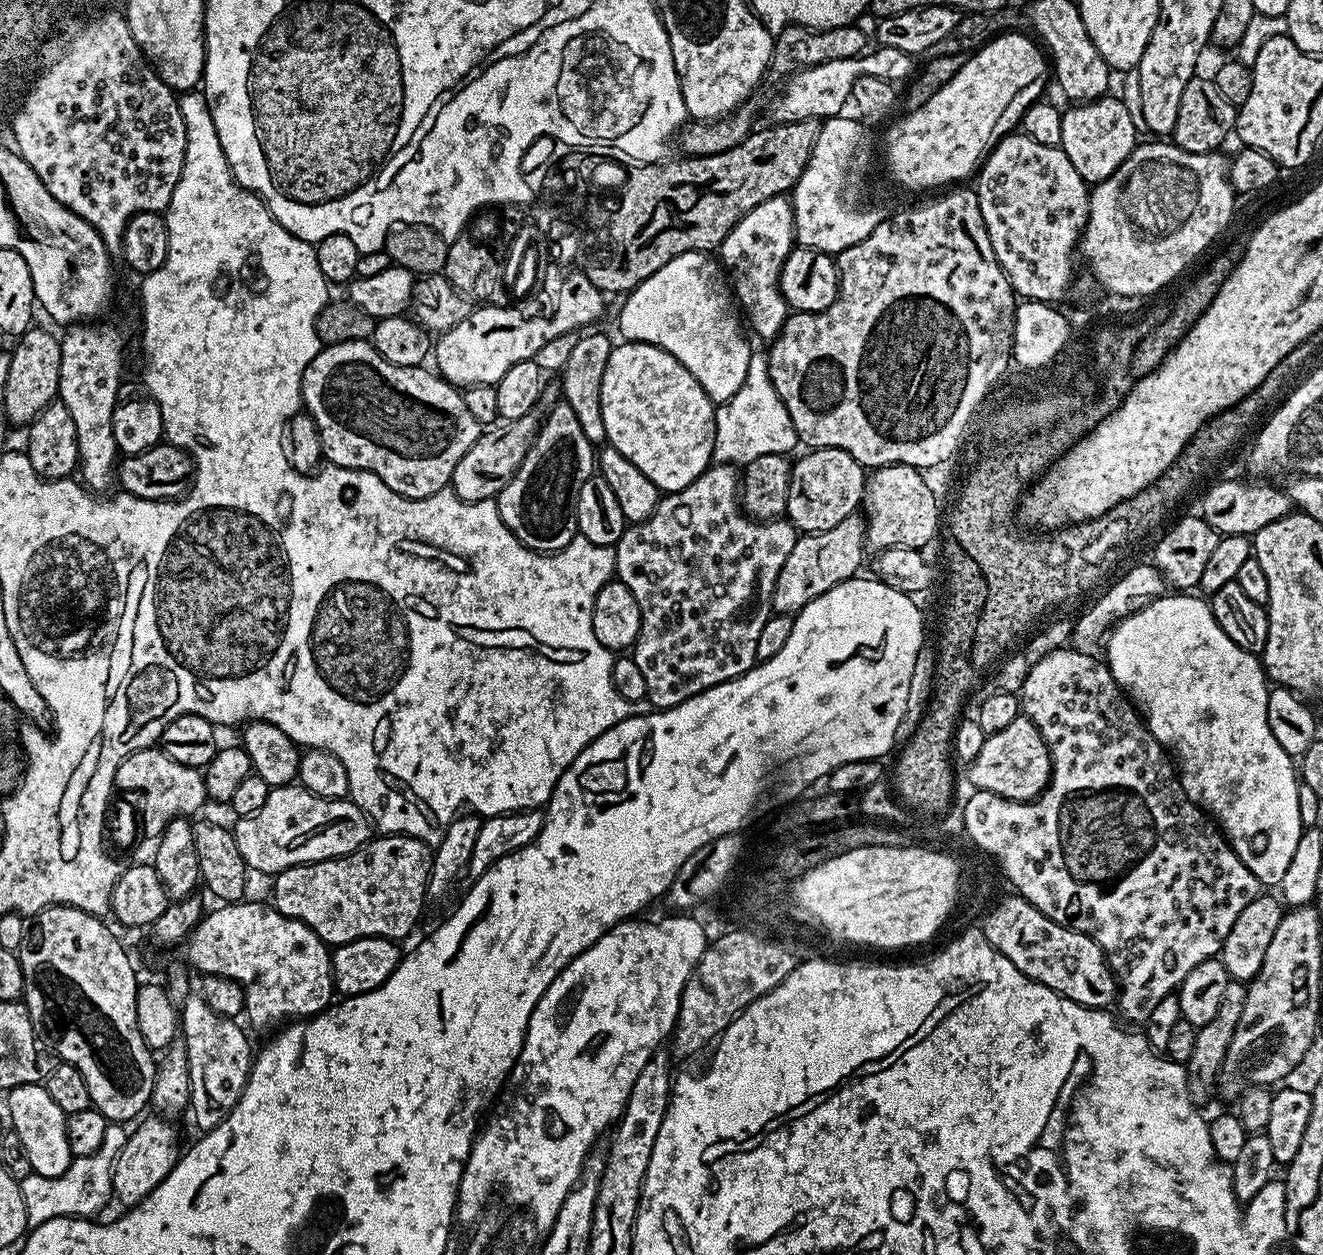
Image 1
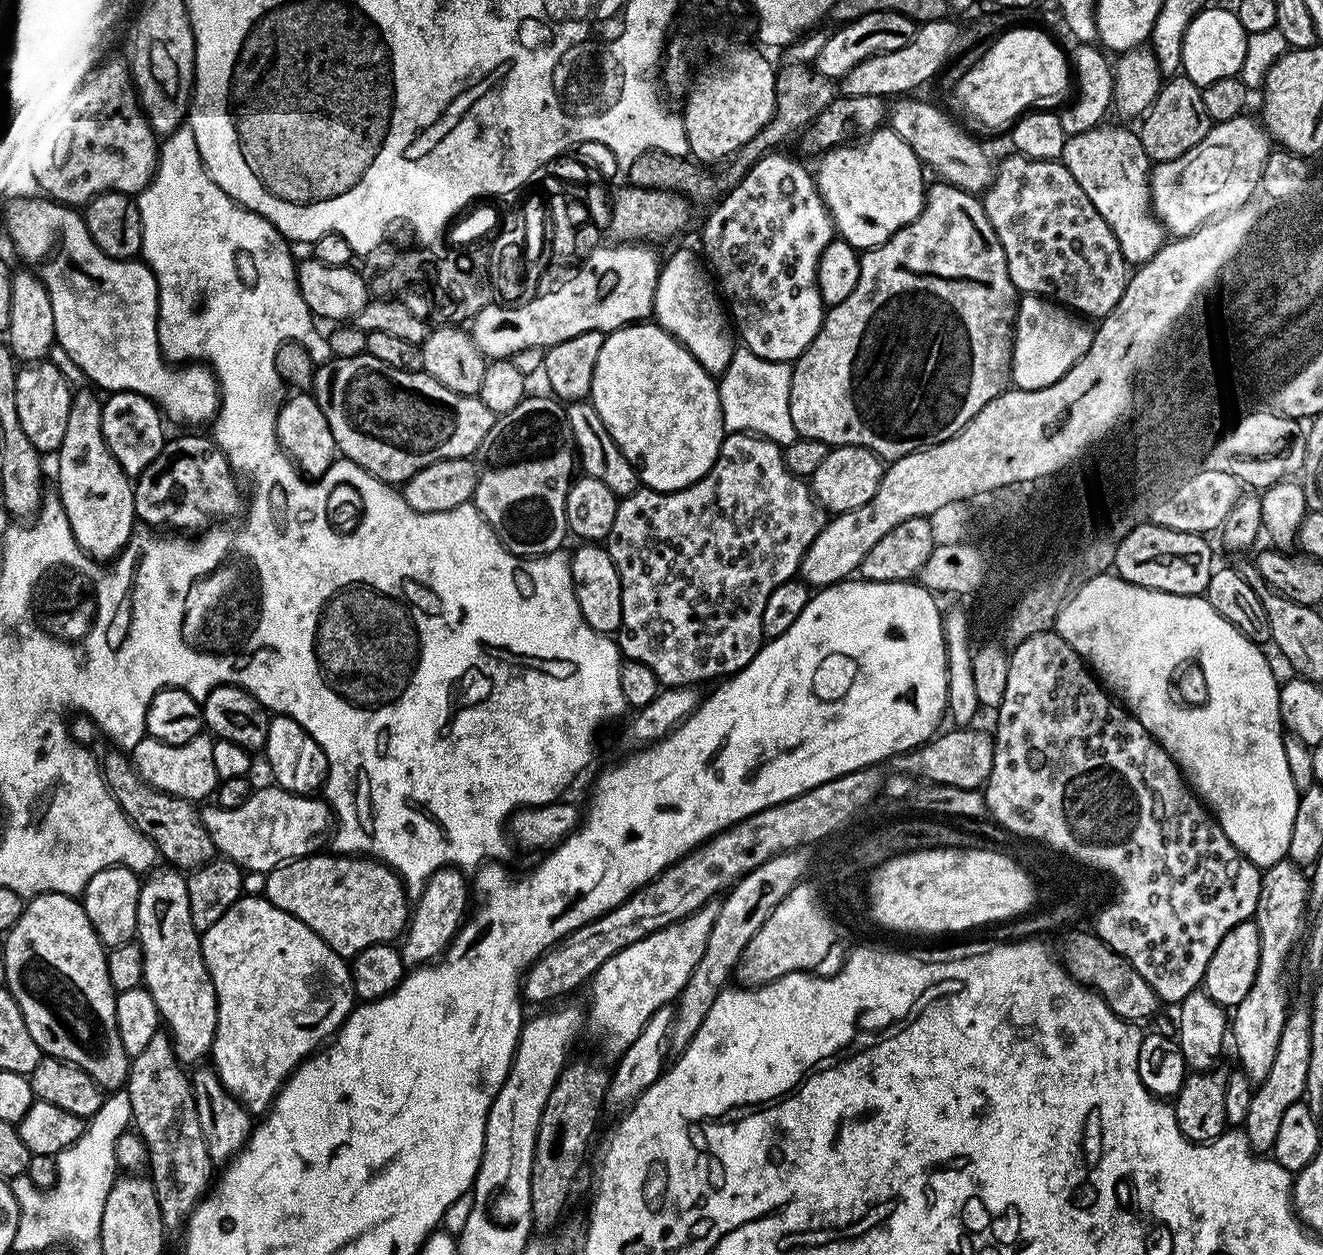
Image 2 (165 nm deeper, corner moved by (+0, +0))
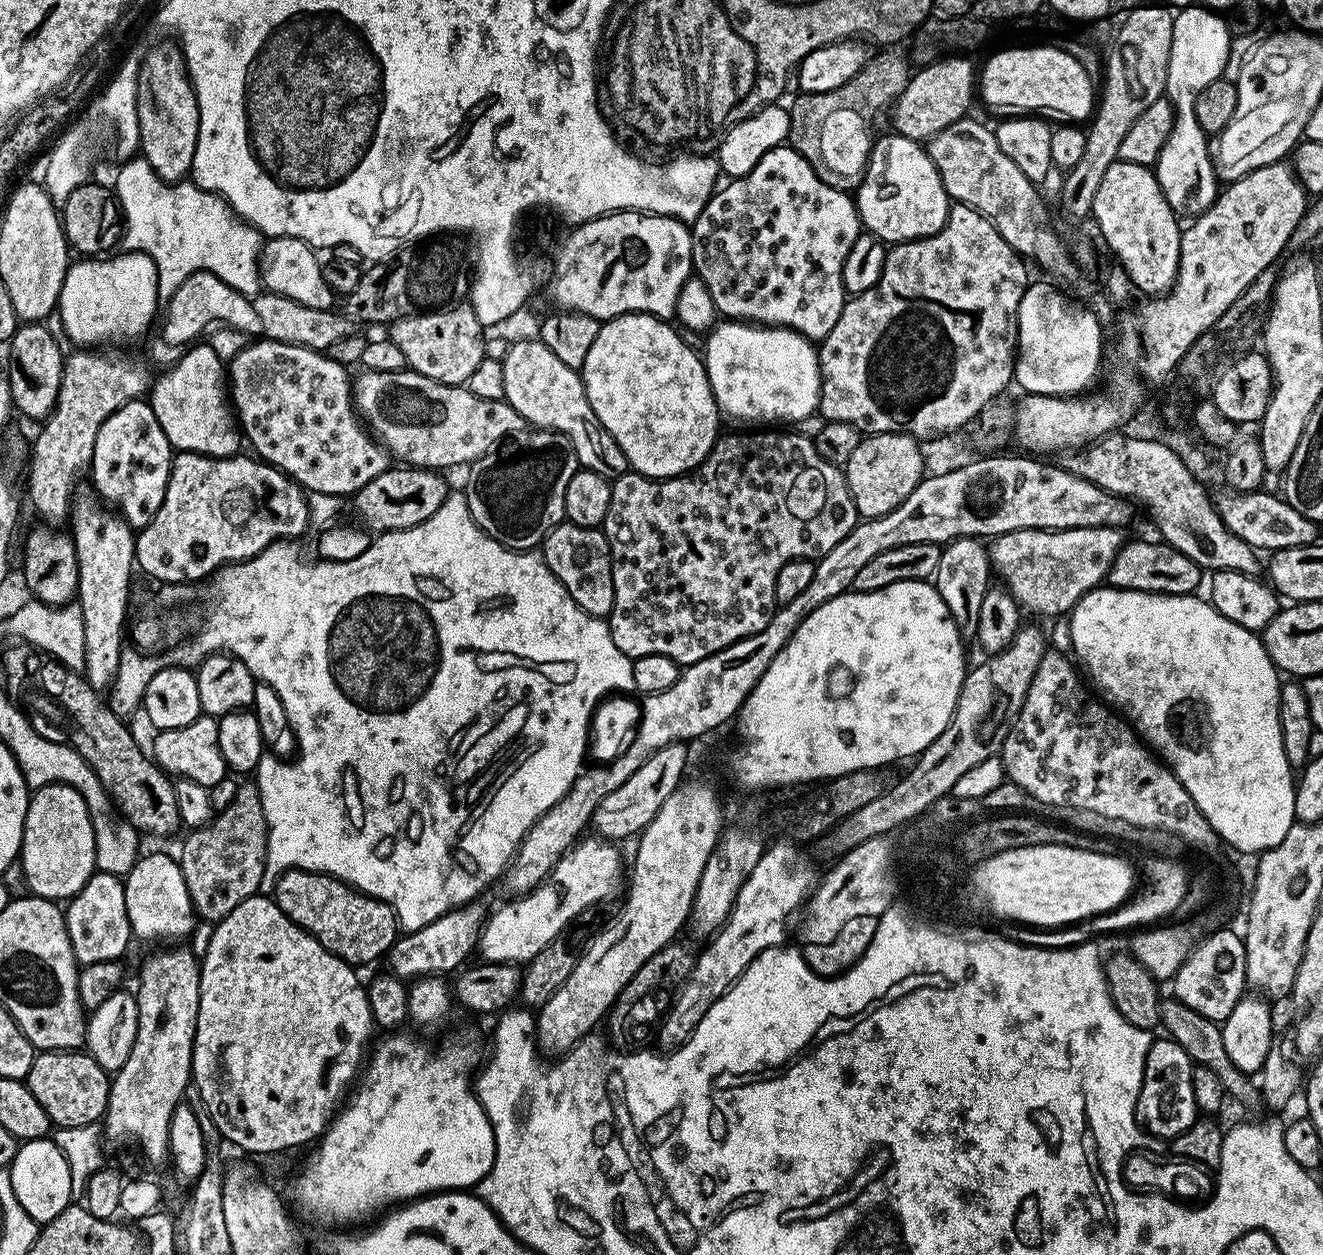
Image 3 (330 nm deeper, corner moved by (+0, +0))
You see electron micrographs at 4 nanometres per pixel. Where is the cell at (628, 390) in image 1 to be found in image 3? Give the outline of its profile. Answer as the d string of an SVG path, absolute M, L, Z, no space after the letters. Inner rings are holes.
M628 312L603 321L582 369L584 389L598 422L618 442L631 471L641 472L651 480L669 480L697 468L722 432L722 413L710 390L701 353L697 349L695 352L670 325L644 312Z

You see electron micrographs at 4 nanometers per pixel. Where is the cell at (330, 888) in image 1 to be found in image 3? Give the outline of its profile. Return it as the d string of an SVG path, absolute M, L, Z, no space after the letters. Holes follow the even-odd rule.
M289 868L276 880L274 893L276 905L307 932L330 954L342 958L347 964L361 966L387 953L398 935L396 914L391 906L372 896L356 891L334 876L318 872L304 872L301 868Z

